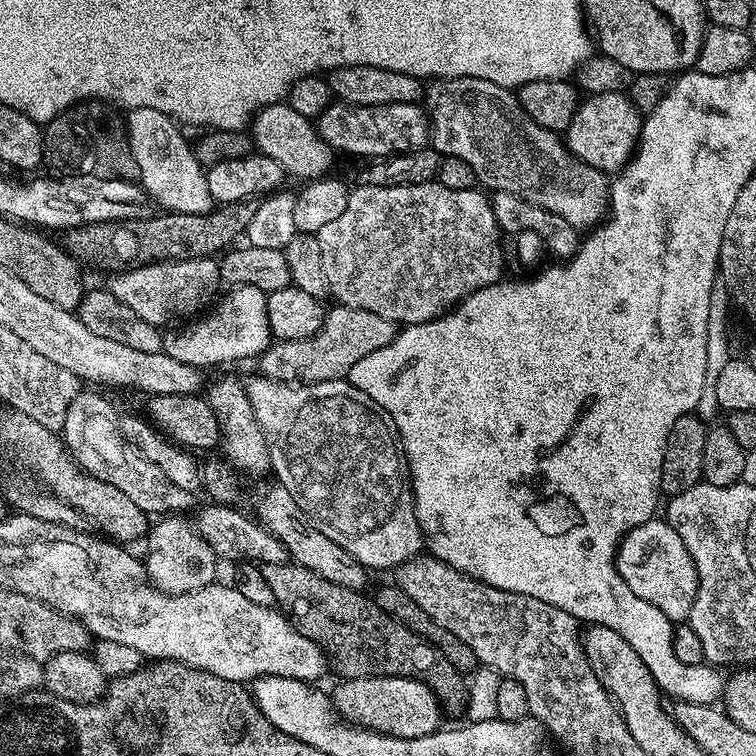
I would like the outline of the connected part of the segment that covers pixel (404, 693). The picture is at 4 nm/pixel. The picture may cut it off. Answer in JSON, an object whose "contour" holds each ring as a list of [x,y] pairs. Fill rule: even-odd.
{"contour":[[[367,676],[341,679],[339,683],[336,689],[331,689],[332,704],[349,724],[407,740],[441,731],[442,705],[430,686],[421,680],[405,676]]]}

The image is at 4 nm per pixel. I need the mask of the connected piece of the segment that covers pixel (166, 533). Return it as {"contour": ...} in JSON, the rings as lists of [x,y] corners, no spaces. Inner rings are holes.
{"contour":[[[180,514],[165,515],[151,525],[150,536],[153,540],[148,544],[148,557],[143,557],[144,569],[148,578],[158,590],[173,596],[186,594],[190,590],[202,590],[210,582],[208,564],[217,563],[216,551],[206,542],[196,529],[195,523]]]}

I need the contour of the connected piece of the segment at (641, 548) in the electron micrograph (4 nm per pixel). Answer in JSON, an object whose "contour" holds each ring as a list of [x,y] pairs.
{"contour":[[[653,518],[627,532],[616,549],[616,569],[626,586],[630,586],[634,594],[638,594],[638,598],[650,602],[650,606],[658,606],[658,610],[662,610],[662,614],[666,614],[666,618],[674,622],[687,621],[698,590],[698,574],[690,558],[690,550],[686,550],[682,538],[678,538],[678,530],[674,530],[674,526],[670,526],[667,519]]]}

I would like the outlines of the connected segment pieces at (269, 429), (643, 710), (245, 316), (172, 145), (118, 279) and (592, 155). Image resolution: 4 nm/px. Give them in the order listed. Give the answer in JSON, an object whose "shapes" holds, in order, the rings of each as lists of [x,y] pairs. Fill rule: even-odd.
{"shapes":[[[[255,375],[247,378],[246,387],[260,435],[270,449],[270,468],[276,471],[275,479],[290,490],[294,502],[298,502],[308,519],[326,534],[326,538],[338,542],[342,550],[354,554],[369,570],[396,570],[415,561],[426,541],[414,510],[414,498],[410,494],[400,496],[400,491],[406,488],[406,461],[394,418],[347,379],[305,384]]],[[[593,624],[583,633],[582,639],[584,653],[590,666],[596,672],[597,678],[604,683],[612,699],[616,701],[616,707],[620,709],[630,734],[634,734],[634,742],[638,742],[642,750],[650,750],[648,746],[650,740],[642,740],[642,734],[638,730],[640,714],[642,714],[642,726],[644,726],[646,716],[650,714],[650,722],[654,722],[654,730],[656,730],[656,724],[658,724],[658,730],[664,730],[664,732],[658,732],[658,734],[664,734],[662,738],[666,738],[666,734],[672,734],[673,726],[674,730],[680,729],[672,719],[669,709],[660,705],[660,700],[662,701],[660,687],[650,674],[650,670],[646,668],[646,662],[642,662],[642,658],[638,656],[634,646],[626,642],[626,638],[620,637],[615,630],[610,630],[610,626]]],[[[236,286],[229,292],[232,293],[220,305],[217,303],[207,314],[193,319],[193,324],[174,333],[172,340],[170,336],[166,344],[170,358],[207,370],[211,364],[224,364],[227,360],[248,360],[251,356],[259,358],[264,355],[274,340],[268,325],[267,295],[254,286]]],[[[179,127],[175,130],[133,130],[130,133],[130,143],[134,158],[138,162],[139,183],[155,203],[157,200],[164,207],[161,209],[199,216],[213,211],[214,201],[210,194],[205,165],[200,165],[199,158],[192,153],[192,148],[188,145],[188,140],[183,136],[183,131]]],[[[206,259],[166,260],[137,265],[119,271],[108,284],[108,290],[143,321],[162,328],[180,318],[193,317],[207,309],[218,288],[222,286],[219,261]],[[205,307],[205,308],[204,308]],[[204,308],[204,309],[202,309]]],[[[624,92],[598,93],[579,101],[572,121],[566,129],[566,147],[581,164],[588,164],[605,174],[615,174],[632,159],[637,140],[640,138],[642,113],[631,103]]]]}

